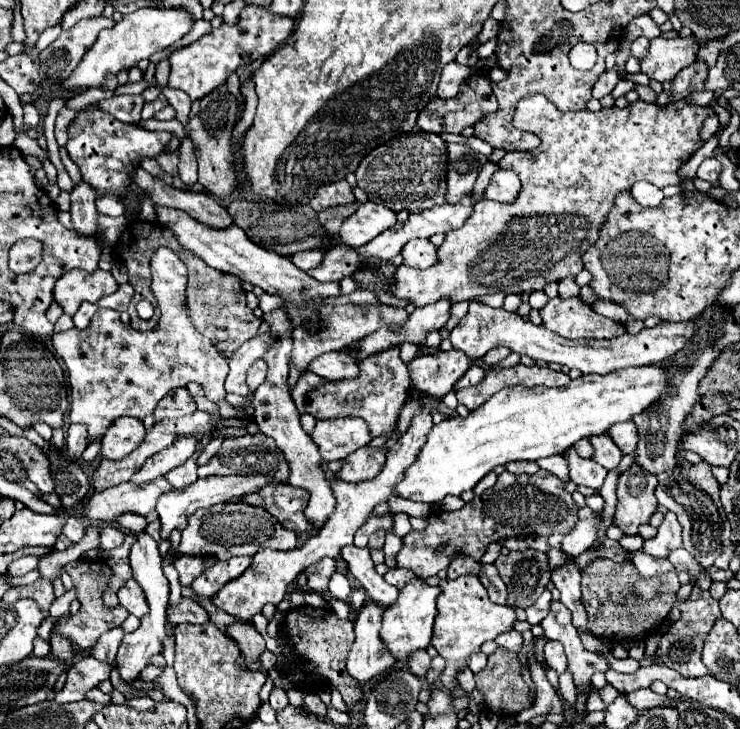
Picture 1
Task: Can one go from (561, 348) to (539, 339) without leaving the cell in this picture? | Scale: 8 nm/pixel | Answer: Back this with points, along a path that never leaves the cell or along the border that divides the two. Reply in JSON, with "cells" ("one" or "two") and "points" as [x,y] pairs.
{"cells":"one","points":[[550,345]]}

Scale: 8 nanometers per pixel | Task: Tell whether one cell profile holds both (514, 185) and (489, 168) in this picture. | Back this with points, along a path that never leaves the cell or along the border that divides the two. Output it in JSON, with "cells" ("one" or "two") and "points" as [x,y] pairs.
{"cells":"two","points":[[484,200],[485,191],[487,190],[489,183],[491,183],[491,177],[493,176],[493,173],[501,169]]}

